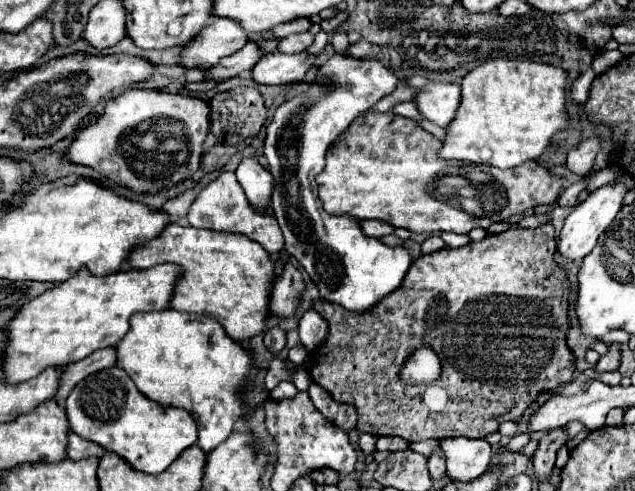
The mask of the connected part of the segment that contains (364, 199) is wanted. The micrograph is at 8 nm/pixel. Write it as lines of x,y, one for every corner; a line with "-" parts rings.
364,113
360,115
344,133
342,137
338,137
334,141
334,147
328,149
328,155
326,155
326,167
324,171
316,177
316,183
318,183
318,189
320,189
320,201
324,205
324,211
326,213
346,213
354,219
380,219
380,221
386,221
386,223
392,223
394,227
404,227
412,233
440,233
440,231
454,231
454,233
468,233
472,231
474,227
484,227
488,229
492,223
498,223
498,221
504,221
512,215
518,215
518,213
524,213
528,209
536,209
540,205
548,205
548,207
554,207
558,197
560,197
560,187
562,187
562,177
560,175
552,175
548,169
544,169
542,165
538,165
536,161
526,161
518,167
510,167
506,171
502,169
494,169
490,165
474,165
474,163
462,163
462,161
446,161
446,159
440,159
438,157
438,149
440,149
440,143
432,133
424,131
416,121
412,119
406,119
406,117
400,117
396,113

